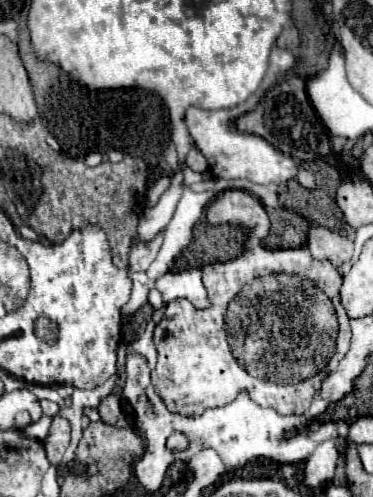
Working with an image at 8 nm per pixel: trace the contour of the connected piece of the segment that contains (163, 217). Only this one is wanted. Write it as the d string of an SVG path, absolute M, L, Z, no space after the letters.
M176 170L172 176L172 184L162 194L160 202L156 206L144 210L144 216L138 222L138 238L140 240L154 238L170 222L174 208L182 196L182 190L184 190L184 174L182 174L182 170Z

